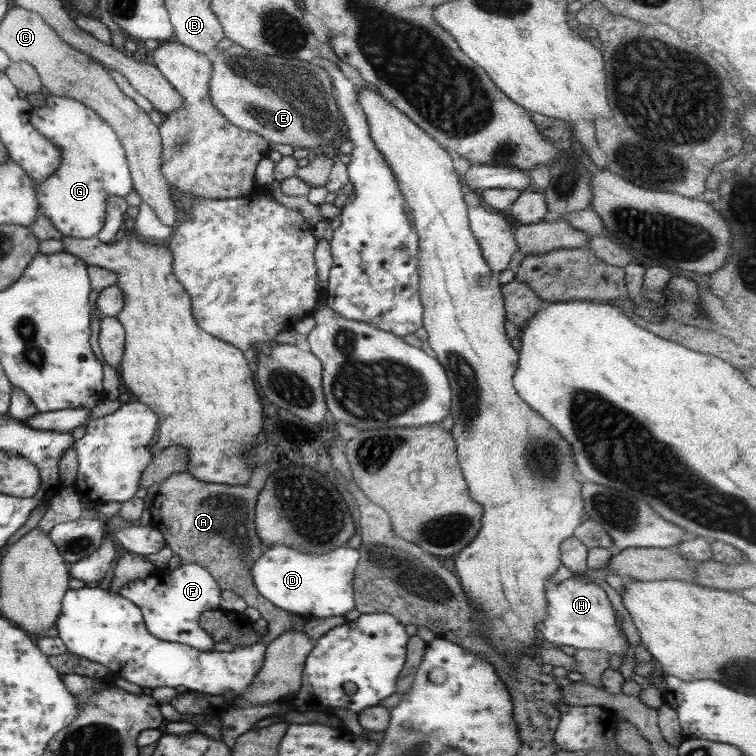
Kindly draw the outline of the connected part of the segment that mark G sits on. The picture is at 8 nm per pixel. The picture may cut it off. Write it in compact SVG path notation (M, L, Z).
M45 96L45 105L35 107L30 112L29 124L41 135L51 141L59 150L62 157L55 173L45 180L32 180L39 213L45 215L49 222L64 236L71 238L91 238L105 224L105 200L107 196L123 198L131 192L133 183L130 177L124 150L113 133L112 128L99 118L87 105L67 97Z

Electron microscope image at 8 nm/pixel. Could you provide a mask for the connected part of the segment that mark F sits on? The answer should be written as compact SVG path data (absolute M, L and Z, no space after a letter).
M180 564L174 569L157 569L143 580L126 582L118 592L123 598L137 605L142 612L145 629L161 641L190 646L201 652L211 651L214 640L198 625L198 618L203 611L219 608L220 588L213 577L197 564Z

